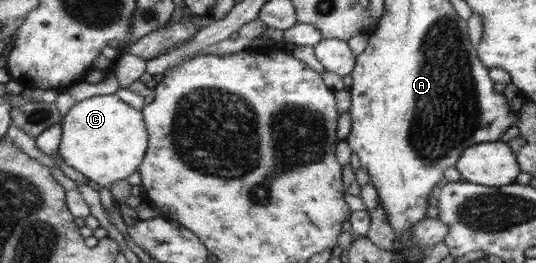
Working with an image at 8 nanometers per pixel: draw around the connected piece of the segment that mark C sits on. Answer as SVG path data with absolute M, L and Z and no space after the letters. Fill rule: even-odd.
M115 94L96 95L76 102L62 117L58 153L66 165L109 190L117 180L137 171L148 150L148 130L142 112L127 106Z

